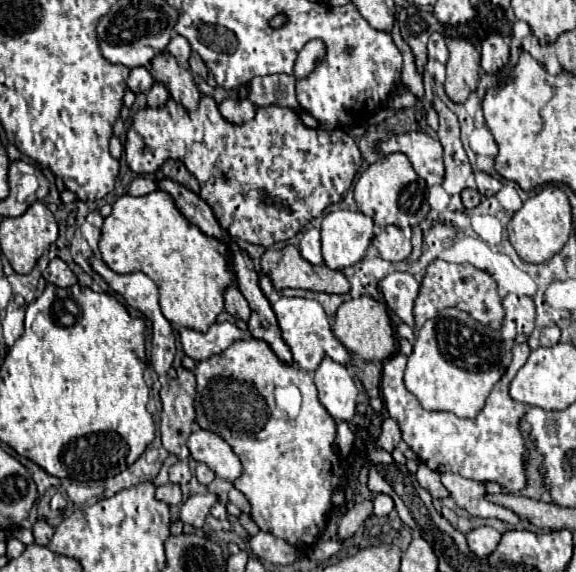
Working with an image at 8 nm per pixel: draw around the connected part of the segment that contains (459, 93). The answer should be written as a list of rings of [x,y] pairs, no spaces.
[[[447,37],[446,44],[449,59],[446,63],[445,93],[453,103],[465,103],[479,83],[479,53],[464,38]]]

